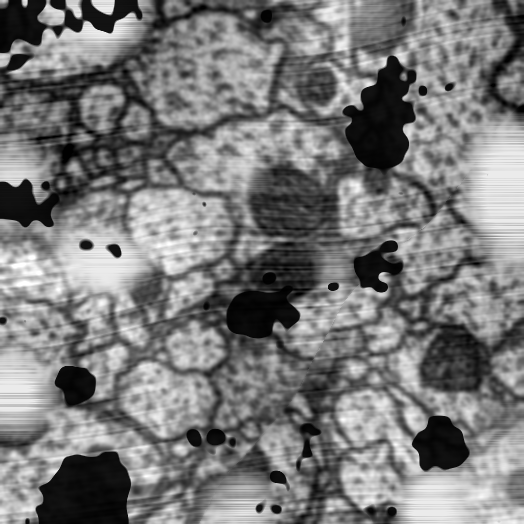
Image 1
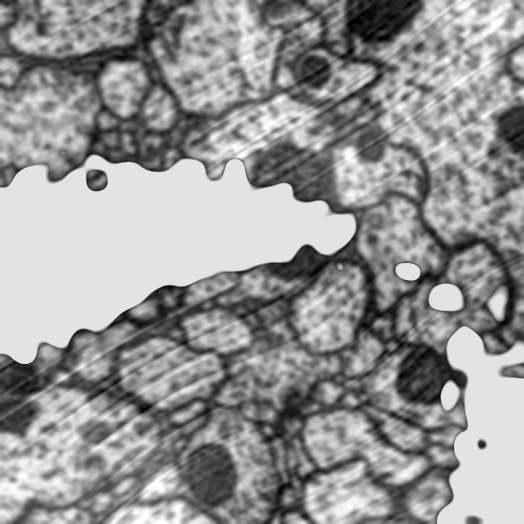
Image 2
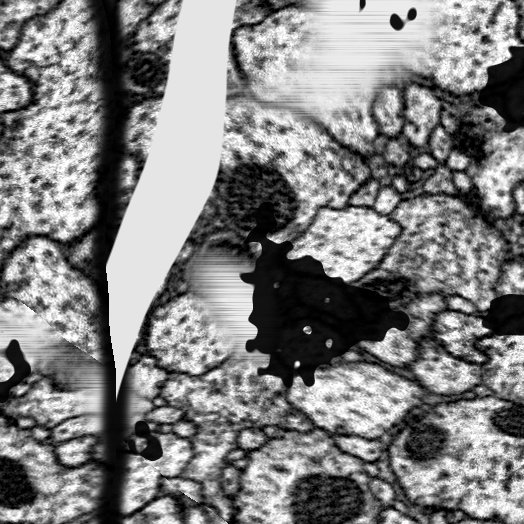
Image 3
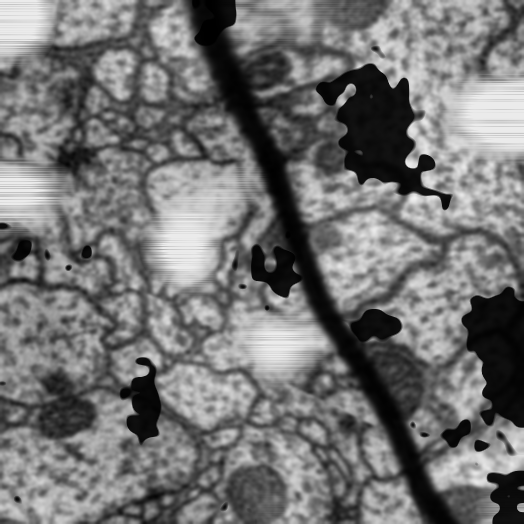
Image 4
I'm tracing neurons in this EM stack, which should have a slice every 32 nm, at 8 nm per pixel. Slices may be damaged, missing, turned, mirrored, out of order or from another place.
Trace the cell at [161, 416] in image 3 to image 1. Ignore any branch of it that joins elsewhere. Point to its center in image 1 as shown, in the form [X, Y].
[354, 370]

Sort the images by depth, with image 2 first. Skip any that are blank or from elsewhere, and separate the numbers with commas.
2, 1, 4, 3

